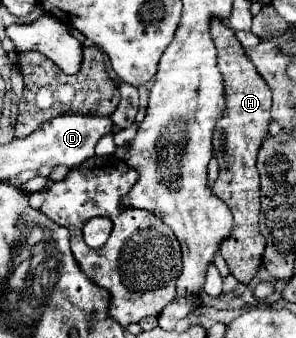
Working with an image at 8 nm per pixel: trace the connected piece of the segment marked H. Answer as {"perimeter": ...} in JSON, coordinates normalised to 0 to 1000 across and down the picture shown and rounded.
{"perimeter":[[[720,56],[713,104],[733,139],[733,192],[753,222],[760,251],[760,322],[747,352],[720,388],[720,435],[760,435],[726,447],[733,476],[747,482],[740,530],[720,541],[720,571],[760,595],[794,642],[787,695],[747,725],[740,754],[767,772],[780,814],[841,843],[868,814],[895,743],[895,707],[875,683],[878,639],[878,518],[868,518],[868,447],[909,393],[909,352],[916,352],[916,269],[889,228],[868,216],[861,192],[834,175],[821,133],[801,121],[794,92],[767,80],[753,62]]]}

